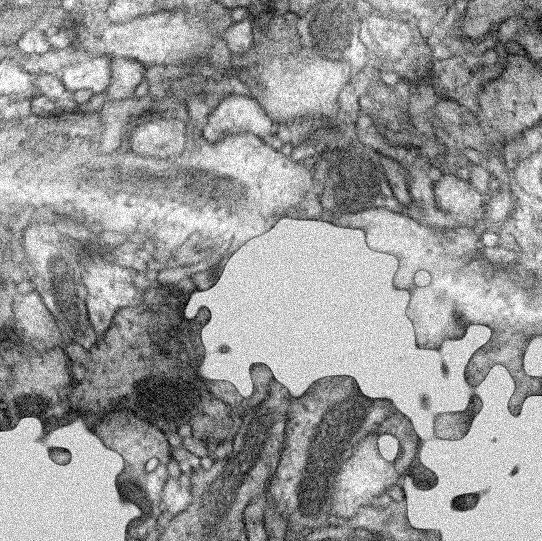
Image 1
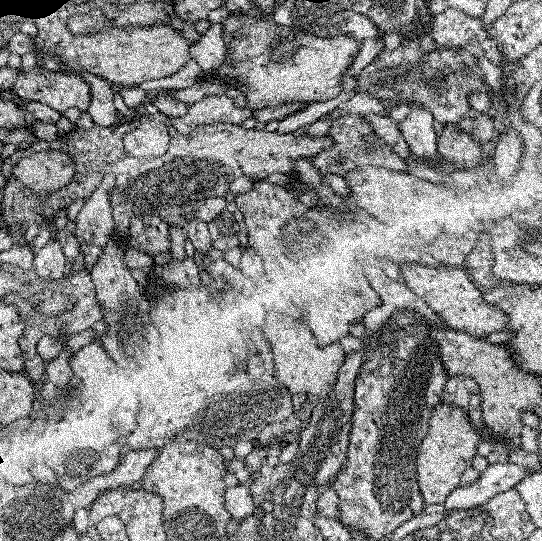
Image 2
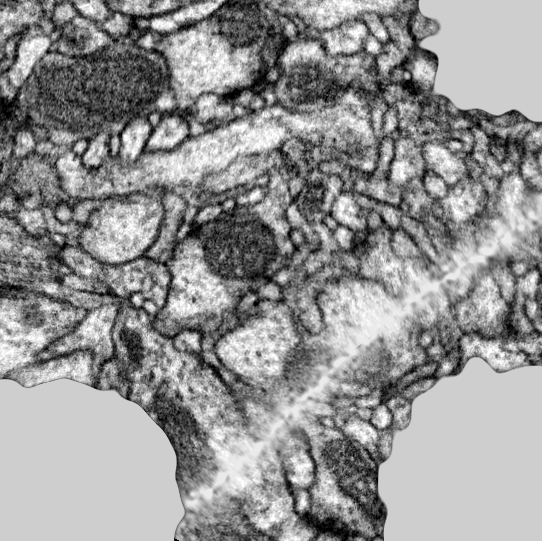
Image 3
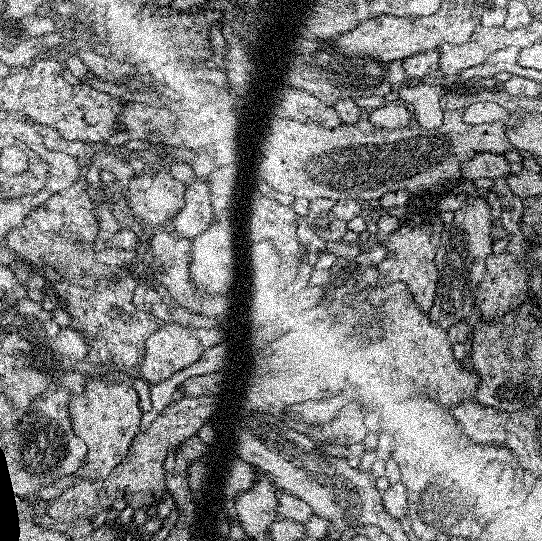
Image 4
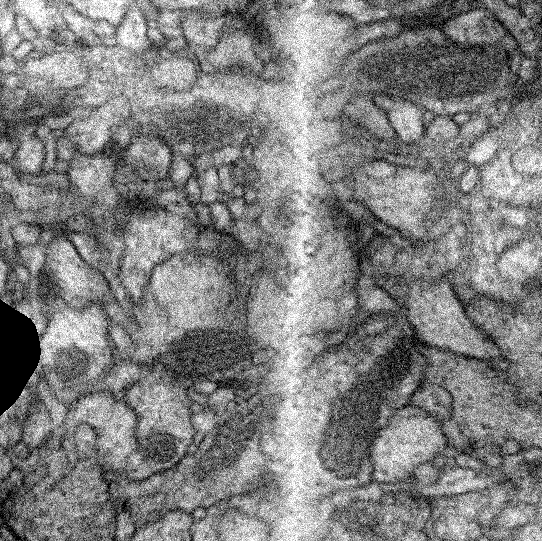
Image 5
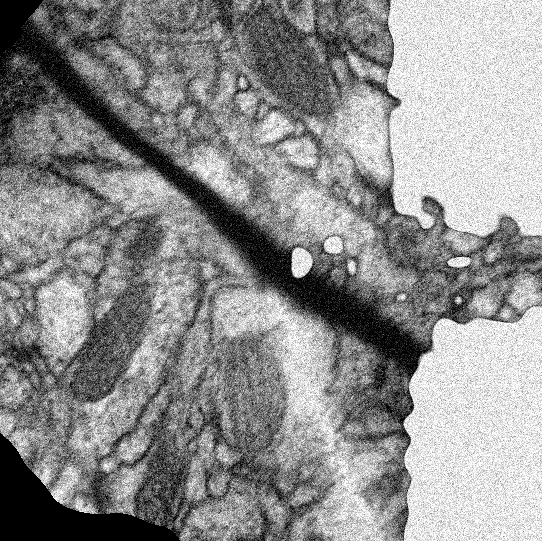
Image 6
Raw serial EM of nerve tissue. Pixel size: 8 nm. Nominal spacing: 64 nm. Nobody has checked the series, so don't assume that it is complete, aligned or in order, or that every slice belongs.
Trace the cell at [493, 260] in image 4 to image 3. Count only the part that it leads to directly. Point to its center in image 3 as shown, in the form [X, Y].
[486, 312]

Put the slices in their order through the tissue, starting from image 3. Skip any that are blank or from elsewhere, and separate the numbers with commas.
3, 6, 5, 2, 1, 4

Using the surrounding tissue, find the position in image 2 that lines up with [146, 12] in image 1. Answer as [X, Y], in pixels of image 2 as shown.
[100, 31]

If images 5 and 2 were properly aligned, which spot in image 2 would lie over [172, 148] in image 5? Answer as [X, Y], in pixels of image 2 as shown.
[162, 213]

